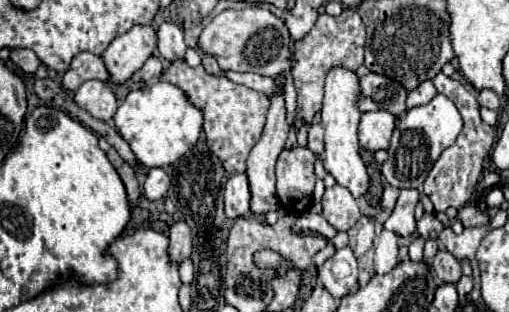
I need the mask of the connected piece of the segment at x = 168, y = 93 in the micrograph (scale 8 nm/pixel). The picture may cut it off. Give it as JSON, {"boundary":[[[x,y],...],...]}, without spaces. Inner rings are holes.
{"boundary":[[[155,81],[135,89],[119,105],[115,125],[121,137],[131,145],[137,161],[145,167],[167,167],[191,151],[203,129],[203,113],[177,85]]]}

